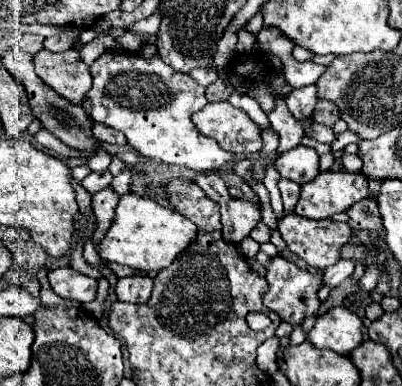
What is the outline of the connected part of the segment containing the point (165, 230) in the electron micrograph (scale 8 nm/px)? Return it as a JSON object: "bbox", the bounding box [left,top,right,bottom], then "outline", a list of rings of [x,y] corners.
{"bbox":[99,192,197,272],"outline":[[[131,192],[121,196],[115,210],[115,220],[101,242],[99,256],[109,262],[137,268],[141,272],[159,272],[161,268],[167,268],[195,240],[197,226],[191,220],[171,208],[163,208],[151,198],[143,198]]]}

